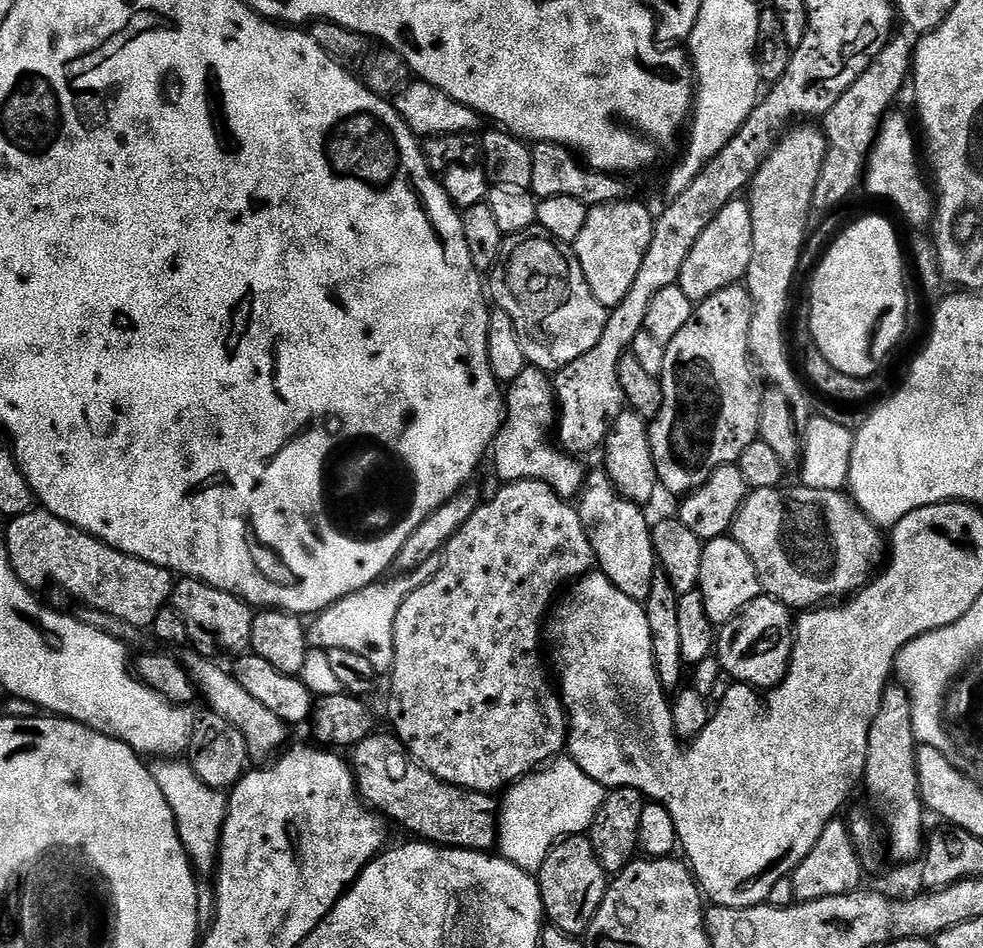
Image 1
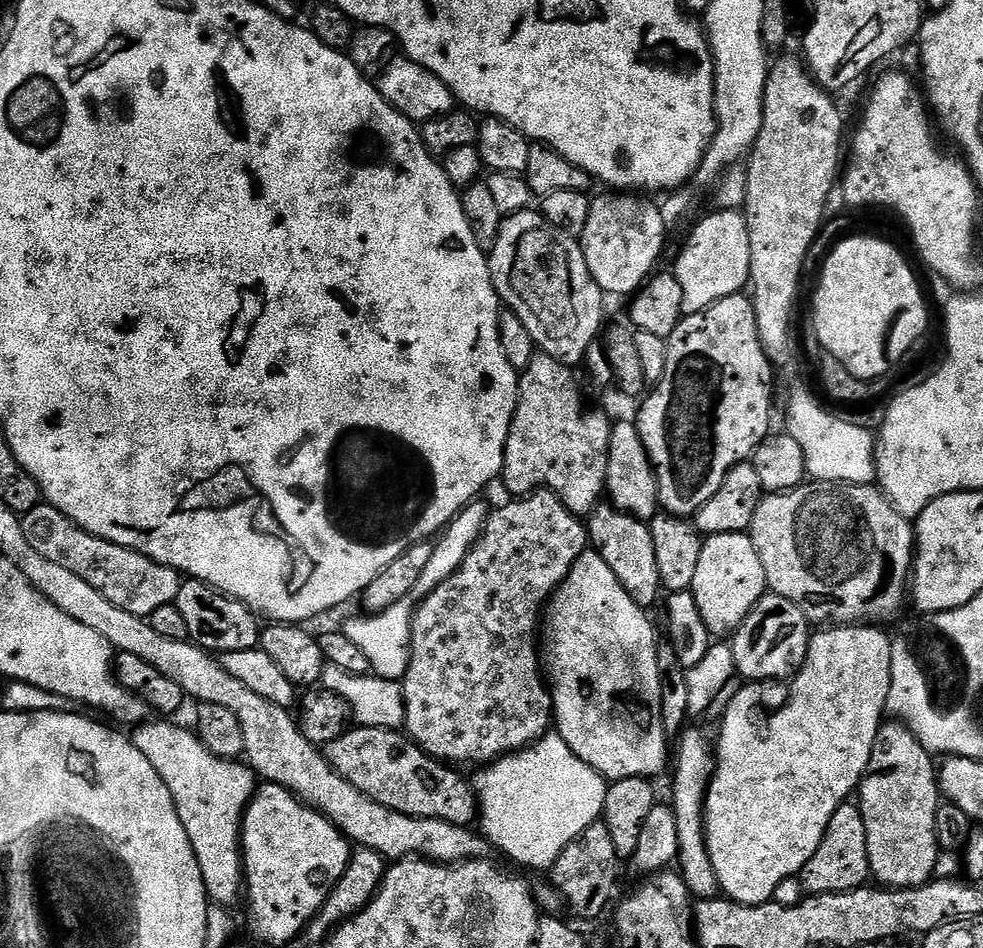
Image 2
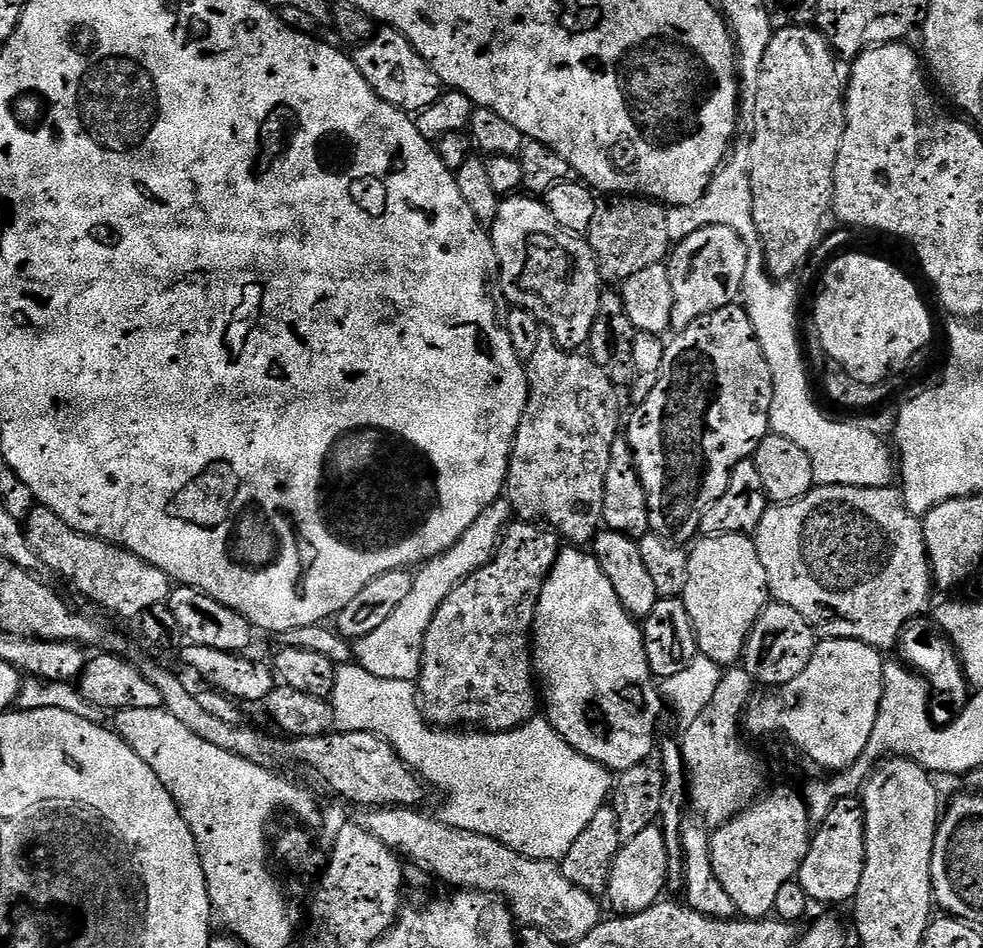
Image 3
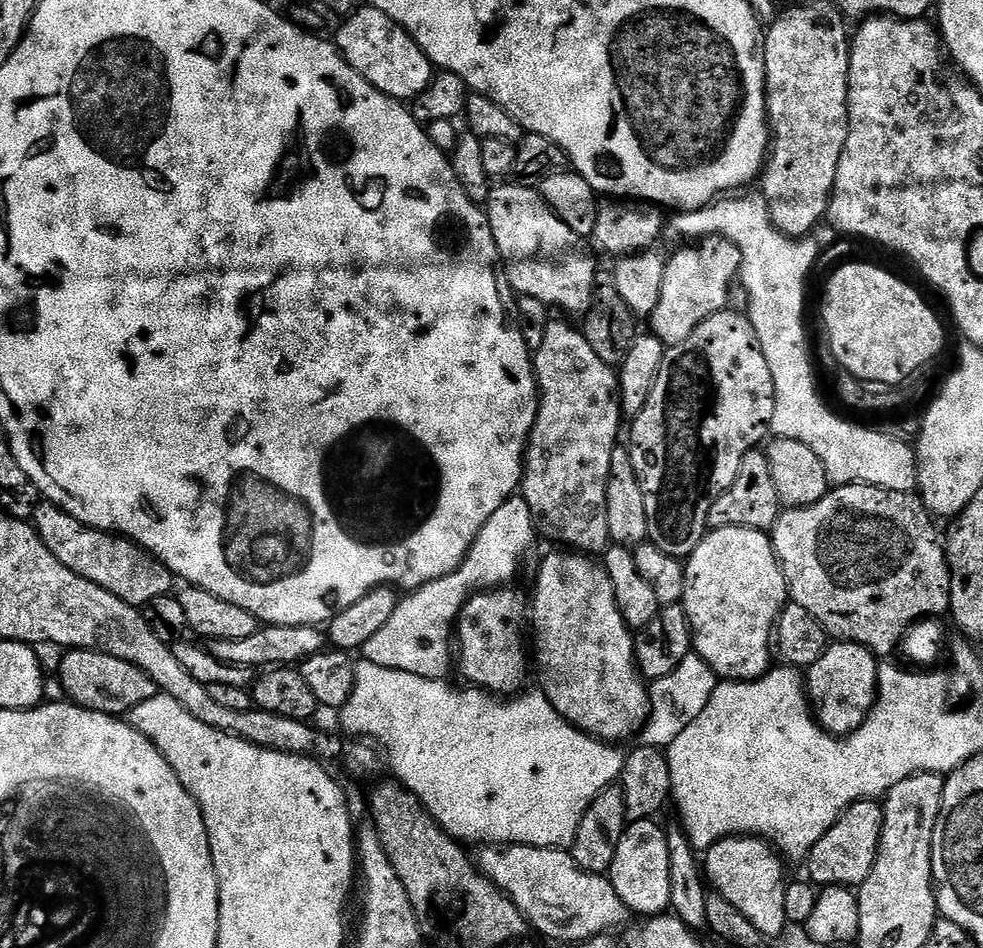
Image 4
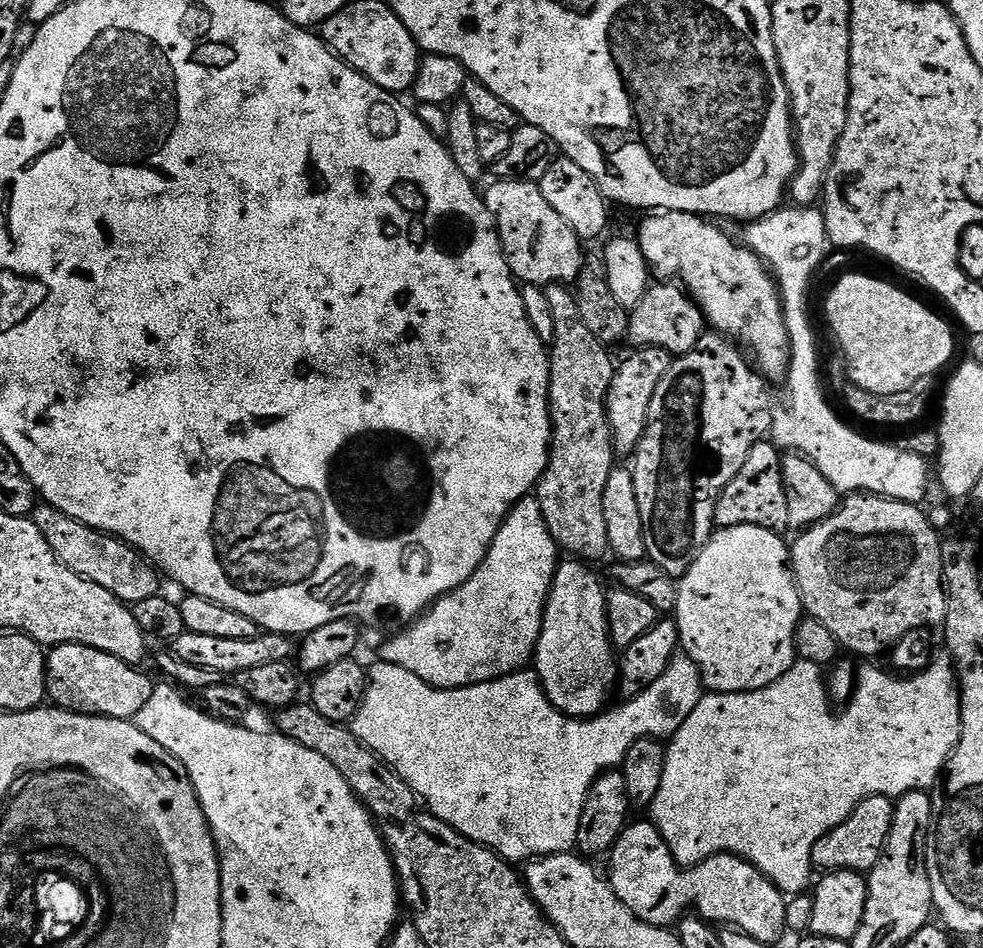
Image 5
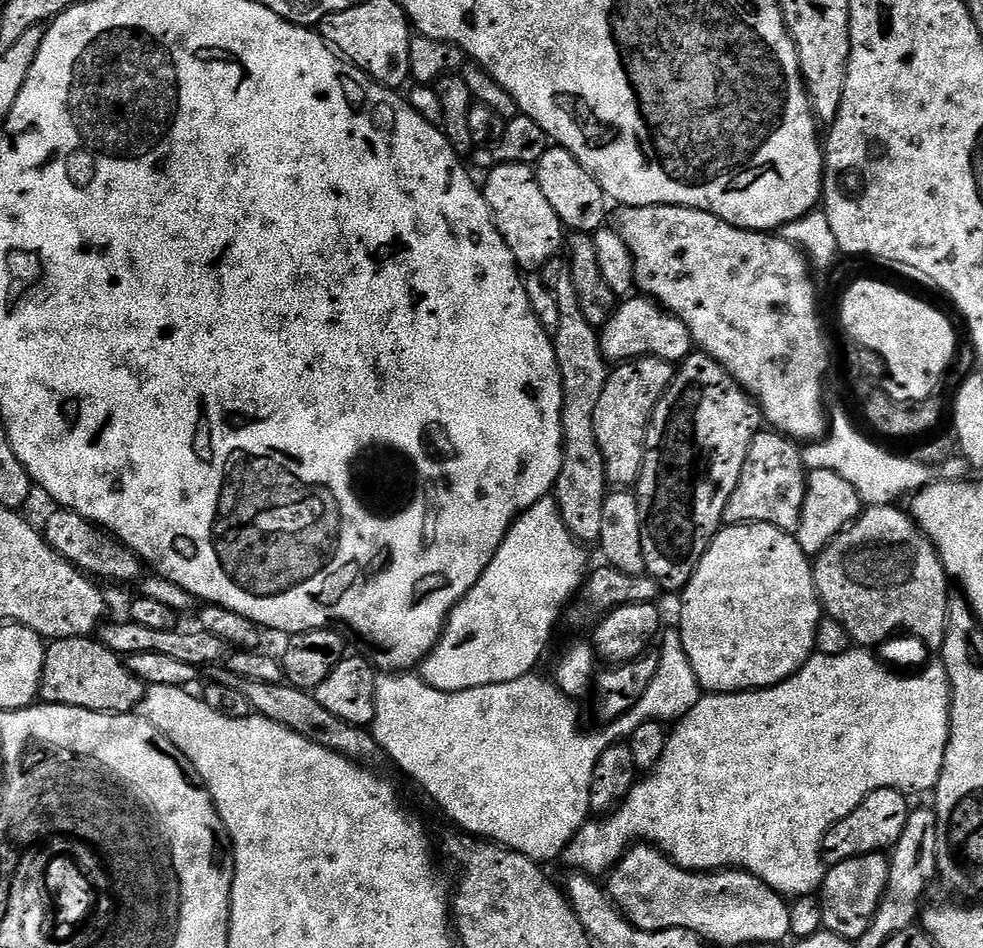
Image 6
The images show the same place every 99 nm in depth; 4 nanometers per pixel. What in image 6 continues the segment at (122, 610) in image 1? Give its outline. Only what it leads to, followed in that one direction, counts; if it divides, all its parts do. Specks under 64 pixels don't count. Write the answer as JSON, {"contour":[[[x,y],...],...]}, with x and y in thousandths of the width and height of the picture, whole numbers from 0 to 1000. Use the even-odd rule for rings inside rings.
{"contour":[[[56,539],[50,542],[49,550],[46,551],[45,557],[43,556],[43,564],[63,590],[71,592],[76,599],[80,599],[91,609],[101,610],[103,613],[119,612],[122,616],[130,616],[133,612],[143,611],[142,588],[131,580],[127,574],[123,574],[117,565],[107,561],[93,549],[83,546],[78,540]]]}

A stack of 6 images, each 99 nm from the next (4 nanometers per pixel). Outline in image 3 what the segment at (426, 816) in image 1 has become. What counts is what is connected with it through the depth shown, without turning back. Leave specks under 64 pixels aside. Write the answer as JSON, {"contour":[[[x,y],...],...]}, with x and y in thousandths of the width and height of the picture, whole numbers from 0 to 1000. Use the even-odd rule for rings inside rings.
{"contour":[[[142,688],[133,690],[132,696],[163,729],[166,746],[177,753],[181,762],[185,762],[191,770],[197,770],[197,774],[201,774],[203,778],[226,787],[226,791],[234,791],[234,795],[242,795],[268,810],[285,808],[281,806],[306,806],[307,809],[322,814],[344,839],[351,840],[358,848],[423,852],[431,844],[431,824],[403,794],[401,787],[397,787],[397,783],[393,783],[385,774],[339,770],[326,776],[294,778],[288,774],[276,776],[275,773],[263,772],[260,768],[248,768],[249,766],[228,762],[221,754],[213,753],[203,743],[202,733],[198,729],[195,731],[169,701],[162,700]]]}

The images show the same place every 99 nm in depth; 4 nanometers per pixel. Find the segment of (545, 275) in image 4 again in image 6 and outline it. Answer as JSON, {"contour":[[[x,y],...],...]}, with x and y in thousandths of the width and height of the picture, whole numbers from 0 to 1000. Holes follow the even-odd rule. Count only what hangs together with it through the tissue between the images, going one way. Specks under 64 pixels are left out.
{"contour":[[[512,173],[493,186],[496,187],[490,190],[490,201],[501,223],[501,233],[526,280],[533,285],[549,285],[557,274],[567,273],[576,257],[576,242],[551,206],[544,180],[536,173]]]}

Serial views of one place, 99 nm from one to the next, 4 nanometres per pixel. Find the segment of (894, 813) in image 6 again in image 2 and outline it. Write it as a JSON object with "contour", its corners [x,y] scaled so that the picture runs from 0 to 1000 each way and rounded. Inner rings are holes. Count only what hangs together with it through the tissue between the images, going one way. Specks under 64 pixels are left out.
{"contour":[[[860,846],[848,854],[848,863],[844,863],[844,871],[840,871],[840,880],[832,897],[828,897],[828,905],[820,909],[812,927],[822,945],[868,941],[870,937],[878,937],[884,931],[881,867],[870,847]]]}

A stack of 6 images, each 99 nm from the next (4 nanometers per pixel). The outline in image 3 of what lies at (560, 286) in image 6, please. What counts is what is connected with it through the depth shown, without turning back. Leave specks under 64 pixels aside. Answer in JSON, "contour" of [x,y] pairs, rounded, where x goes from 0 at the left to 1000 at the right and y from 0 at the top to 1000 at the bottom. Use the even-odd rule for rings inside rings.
{"contour":[[[561,352],[550,353],[547,369],[535,382],[537,393],[537,423],[531,445],[525,455],[521,467],[521,478],[517,484],[517,508],[515,526],[521,531],[521,539],[528,547],[538,551],[555,551],[567,565],[573,568],[582,576],[598,576],[606,569],[614,553],[614,526],[616,525],[616,496],[621,492],[621,475],[633,456],[633,439],[631,443],[631,418],[627,405],[616,399],[612,386],[603,382],[601,374],[590,369],[579,369],[566,362],[566,355]]]}

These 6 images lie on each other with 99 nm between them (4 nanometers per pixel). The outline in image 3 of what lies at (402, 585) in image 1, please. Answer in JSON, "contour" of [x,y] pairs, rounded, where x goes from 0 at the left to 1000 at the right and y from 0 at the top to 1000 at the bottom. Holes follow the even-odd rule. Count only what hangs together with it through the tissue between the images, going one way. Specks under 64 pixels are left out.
{"contour":[[[515,525],[504,527],[486,546],[482,546],[482,555],[458,576],[449,586],[443,586],[434,592],[421,607],[421,619],[417,621],[417,628],[409,634],[409,639],[367,675],[361,676],[360,696],[367,700],[376,711],[383,715],[394,717],[422,718],[427,712],[427,700],[431,697],[431,674],[433,667],[437,665],[437,658],[442,656],[442,650],[446,648],[446,641],[450,635],[472,611],[482,601],[494,597],[501,592],[501,585],[509,574],[509,568],[513,564],[514,557],[522,547],[521,531]]]}

